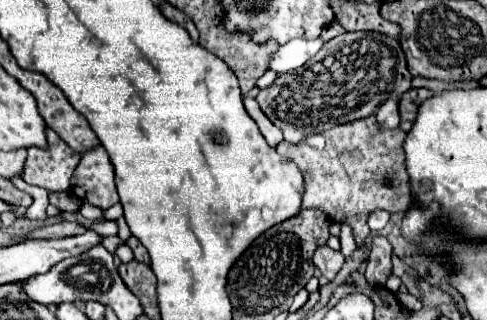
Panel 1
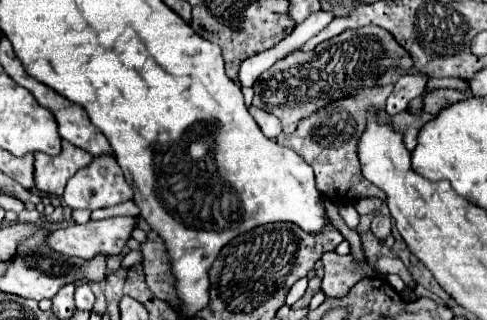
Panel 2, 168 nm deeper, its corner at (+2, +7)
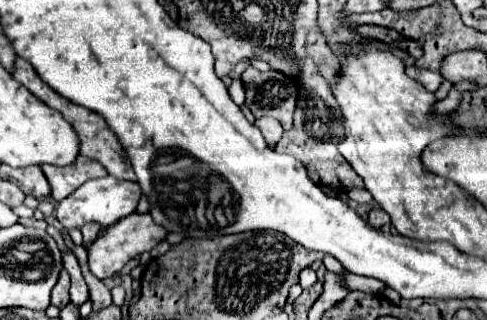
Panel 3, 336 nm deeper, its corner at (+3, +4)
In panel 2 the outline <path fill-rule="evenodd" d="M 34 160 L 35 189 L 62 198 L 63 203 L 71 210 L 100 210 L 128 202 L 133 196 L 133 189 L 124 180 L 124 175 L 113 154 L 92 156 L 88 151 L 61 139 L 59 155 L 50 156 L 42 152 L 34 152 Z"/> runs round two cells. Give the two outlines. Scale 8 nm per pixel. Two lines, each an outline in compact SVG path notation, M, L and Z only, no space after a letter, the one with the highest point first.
M61 139L61 150L57 156L34 152L35 189L61 198L70 178L78 169L89 165L92 159L88 151L64 139Z
M104 153L93 156L92 162L78 169L70 178L62 194L63 203L71 210L95 211L128 202L133 196L133 189L120 170L113 154Z

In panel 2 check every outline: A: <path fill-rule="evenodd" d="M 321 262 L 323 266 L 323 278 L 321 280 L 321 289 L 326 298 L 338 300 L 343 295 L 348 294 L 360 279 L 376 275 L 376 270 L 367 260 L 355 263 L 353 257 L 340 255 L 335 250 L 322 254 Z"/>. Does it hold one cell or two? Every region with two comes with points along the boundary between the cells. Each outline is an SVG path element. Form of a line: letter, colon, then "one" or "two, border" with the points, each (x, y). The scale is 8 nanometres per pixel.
A: one

